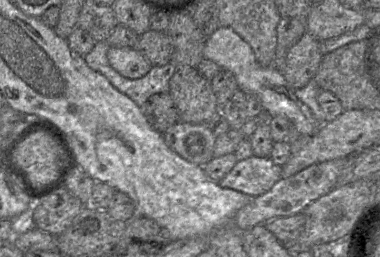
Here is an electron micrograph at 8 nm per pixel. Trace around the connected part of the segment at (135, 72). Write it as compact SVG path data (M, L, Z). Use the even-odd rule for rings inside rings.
M110 46L107 58L114 70L129 79L143 77L153 66L145 56L132 47Z

